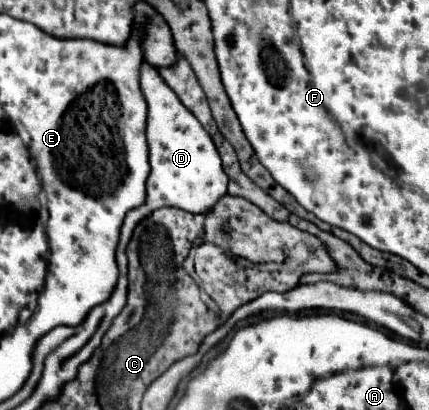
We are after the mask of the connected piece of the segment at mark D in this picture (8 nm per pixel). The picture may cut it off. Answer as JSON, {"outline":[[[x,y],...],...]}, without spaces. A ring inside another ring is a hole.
{"outline":[[[141,63],[139,69],[139,85],[147,103],[147,145],[149,145],[149,177],[147,177],[147,199],[143,207],[135,207],[135,211],[127,213],[127,219],[121,227],[119,247],[117,247],[117,263],[119,263],[119,281],[115,285],[115,291],[111,293],[111,299],[107,303],[101,303],[99,307],[93,307],[87,313],[87,319],[83,319],[83,329],[95,327],[93,335],[87,343],[93,343],[99,347],[101,335],[111,325],[111,319],[123,309],[125,295],[127,295],[127,257],[125,247],[131,239],[131,233],[135,225],[147,217],[151,211],[159,207],[179,207],[191,213],[205,213],[213,207],[213,203],[227,193],[227,175],[223,175],[219,153],[213,145],[213,139],[207,135],[207,131],[197,123],[195,115],[191,115],[183,103],[179,103],[179,97],[159,79],[159,71],[151,67],[149,63]]]}

